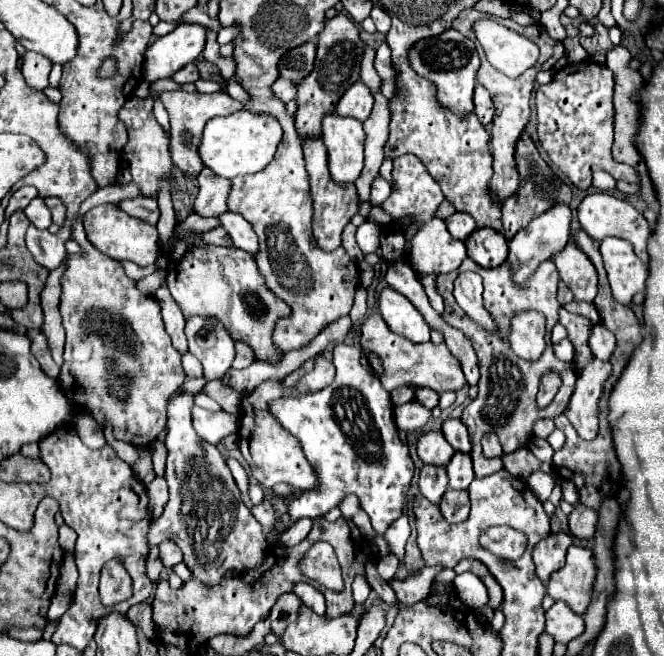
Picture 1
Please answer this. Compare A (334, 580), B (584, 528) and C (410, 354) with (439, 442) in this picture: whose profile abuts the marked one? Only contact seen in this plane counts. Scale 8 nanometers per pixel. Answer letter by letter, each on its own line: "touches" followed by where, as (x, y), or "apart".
A: apart
B: apart
C: apart

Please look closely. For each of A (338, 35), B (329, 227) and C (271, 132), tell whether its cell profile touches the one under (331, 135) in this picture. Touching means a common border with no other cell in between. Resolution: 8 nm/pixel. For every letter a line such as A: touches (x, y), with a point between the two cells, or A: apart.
A: touches (321, 123)
B: touches (327, 166)
C: apart

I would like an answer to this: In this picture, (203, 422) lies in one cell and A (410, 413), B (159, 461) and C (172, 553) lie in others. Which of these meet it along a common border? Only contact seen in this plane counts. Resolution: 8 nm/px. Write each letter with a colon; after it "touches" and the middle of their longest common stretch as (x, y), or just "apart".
A: apart
B: apart
C: apart

